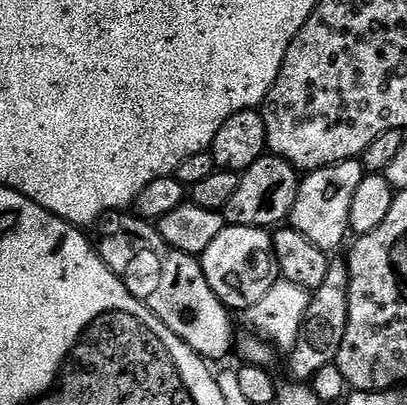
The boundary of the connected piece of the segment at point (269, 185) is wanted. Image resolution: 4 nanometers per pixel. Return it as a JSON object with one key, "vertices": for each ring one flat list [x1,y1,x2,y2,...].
{"vertices":[[268,152,259,158,250,168,240,175,238,192,226,204,223,216,229,226,259,226,261,228,276,228,287,223,292,216,294,200,298,200,298,188,301,175,296,167,290,165,284,158,277,158]]}

